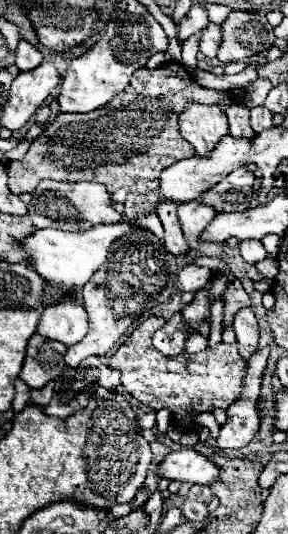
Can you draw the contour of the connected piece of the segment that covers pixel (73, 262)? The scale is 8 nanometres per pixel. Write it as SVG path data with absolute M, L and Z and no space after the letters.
M119 222L119 224L103 224L103 226L95 226L89 228L85 232L63 232L63 230L51 230L51 228L43 228L33 232L25 242L25 250L31 254L33 260L33 268L39 276L43 276L45 280L49 280L51 284L63 284L63 286L77 286L83 288L91 276L99 270L99 266L105 262L107 258L107 250L109 246L123 238L125 234L133 232L137 224L129 224L129 222Z

